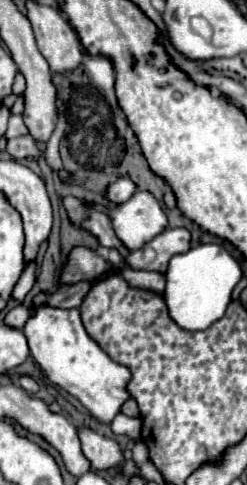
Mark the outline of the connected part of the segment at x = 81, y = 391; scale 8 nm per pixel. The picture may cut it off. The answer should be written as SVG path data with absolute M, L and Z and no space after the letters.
M38 307L36 315L28 319L24 327L30 353L36 363L42 367L46 377L74 395L92 417L102 423L112 423L112 419L120 413L124 401L128 401L130 393L126 385L130 381L130 371L116 361L112 361L102 347L86 333L80 321L78 309L52 309L52 307Z

